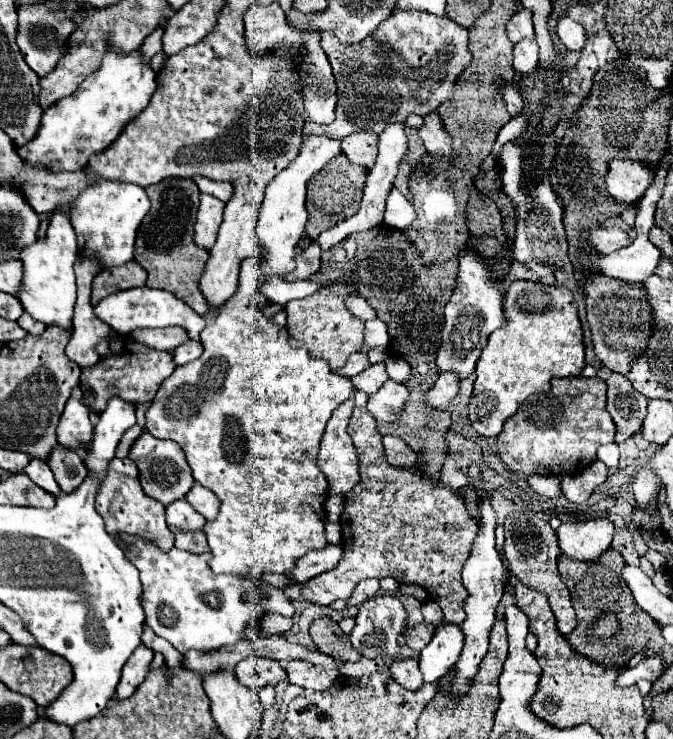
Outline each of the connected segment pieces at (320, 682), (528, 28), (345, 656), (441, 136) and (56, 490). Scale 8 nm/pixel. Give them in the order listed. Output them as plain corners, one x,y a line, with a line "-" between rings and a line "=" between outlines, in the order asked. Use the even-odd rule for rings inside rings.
291,660
287,664
287,676
289,676
289,682
301,688
327,690
339,678
339,672
327,670
323,666
311,666
309,662
303,662
303,660
=
517,10
513,18
507,22
507,36
513,44
517,44
523,38
535,38
533,22
531,22
531,10
=
323,616
323,618
313,620
309,632
311,632
311,638
313,638
319,652
325,652
325,654
339,658
343,662
347,662
347,660
357,662
359,660
361,654
351,646
349,636
331,618
=
437,112
425,116
425,124
419,128
419,136
431,154
449,156
451,154
451,136
445,132
443,122
=
31,460
23,472
25,472
37,486
45,488
51,496
59,498
59,496
63,494
61,488
57,486
57,482
55,482
55,478
53,478
53,472
51,472
51,468
47,466
47,462
43,462
43,460

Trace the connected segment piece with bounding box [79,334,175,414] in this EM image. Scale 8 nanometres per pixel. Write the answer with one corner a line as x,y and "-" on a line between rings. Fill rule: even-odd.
117,334
109,340
109,354
105,354
97,364
93,364
91,368
83,368
81,370
81,380
79,386
87,388
91,392
89,398
81,398
81,402
101,414
107,408
107,402
113,396
119,396
127,402
131,402
133,406
143,404
143,402
151,402
157,394
159,384
175,370
173,358
169,352
161,352
161,350
151,350
149,346
143,346
141,342
135,342
131,336
125,334

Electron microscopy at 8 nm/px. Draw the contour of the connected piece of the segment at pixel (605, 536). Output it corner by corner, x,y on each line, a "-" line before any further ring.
607,518
585,522
563,522
557,530
565,556
581,562
595,562
613,540
613,524

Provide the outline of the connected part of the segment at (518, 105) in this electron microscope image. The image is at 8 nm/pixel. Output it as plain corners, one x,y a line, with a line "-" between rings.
511,84
511,86
501,86
501,94
503,94
505,104
509,106
509,114
511,114
511,116
519,116
521,110
523,110
523,100
521,100
521,94
519,94
519,90
515,88
515,84

